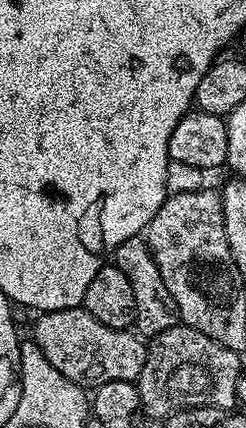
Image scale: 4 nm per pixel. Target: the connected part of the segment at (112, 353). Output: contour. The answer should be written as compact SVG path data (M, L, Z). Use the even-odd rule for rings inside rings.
M81 306L43 313L38 319L32 339L46 359L80 388L95 389L108 382L134 383L140 377L148 349L145 340L137 334L106 327Z

